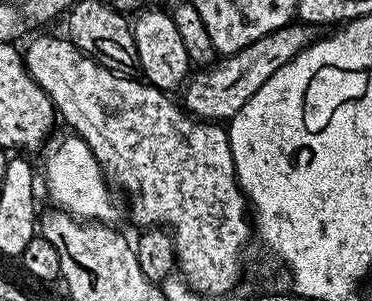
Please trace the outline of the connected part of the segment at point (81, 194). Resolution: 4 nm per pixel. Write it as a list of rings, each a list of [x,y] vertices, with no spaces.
[[[68,134],[62,140],[56,138],[50,139],[43,149],[45,155],[45,188],[49,191],[49,200],[54,209],[62,212],[68,212],[70,216],[75,216],[79,220],[88,220],[90,222],[113,222],[117,216],[117,204],[113,201],[114,193],[111,191],[111,185],[105,178],[95,154],[83,142],[83,138],[76,134]]]

